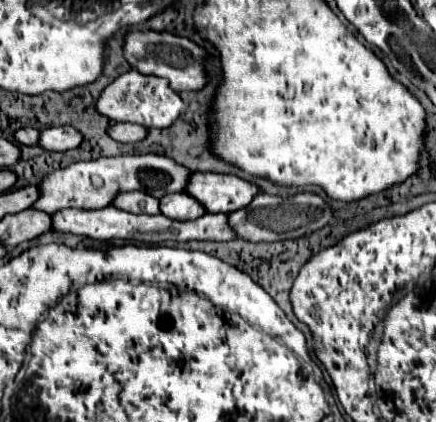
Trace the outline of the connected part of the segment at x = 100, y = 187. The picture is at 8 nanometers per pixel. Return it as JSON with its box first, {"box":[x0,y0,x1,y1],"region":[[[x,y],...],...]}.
{"box":[33,155,189,215],"region":[[[119,155],[119,157],[99,157],[95,161],[79,161],[71,163],[65,169],[49,173],[39,185],[41,197],[33,205],[49,215],[61,209],[105,209],[113,205],[113,199],[121,191],[143,191],[155,199],[161,199],[165,193],[181,193],[185,191],[185,183],[189,183],[189,169],[179,165],[175,159],[167,155]]]}

